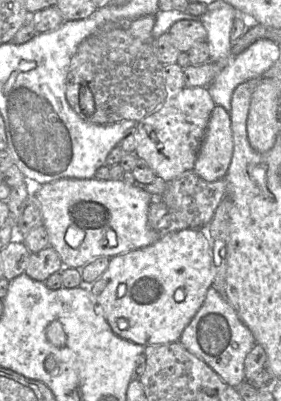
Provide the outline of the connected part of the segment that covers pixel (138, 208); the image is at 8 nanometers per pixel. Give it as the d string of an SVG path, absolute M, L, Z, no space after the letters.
M61 178L42 184L33 200L39 204L43 226L49 235L49 246L59 254L64 267L83 268L98 257L114 257L132 250L144 248L156 242L162 235L152 230L148 224L148 210L152 194L136 184L123 180L99 180Z

